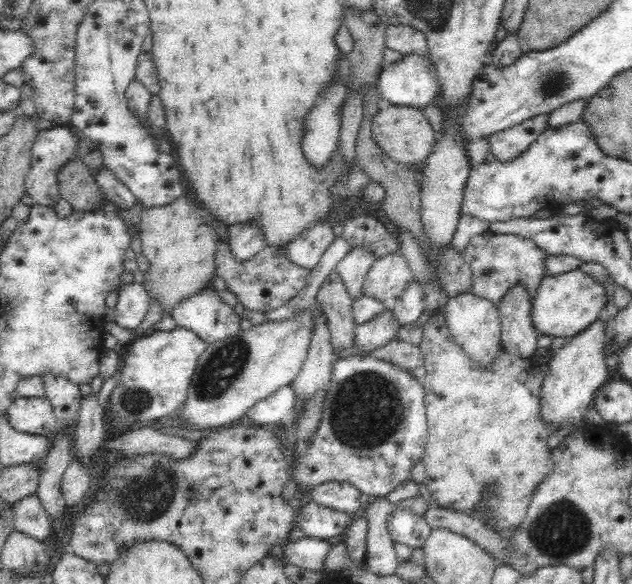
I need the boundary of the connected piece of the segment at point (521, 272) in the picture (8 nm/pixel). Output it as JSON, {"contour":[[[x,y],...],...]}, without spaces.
{"contour":[[[488,229],[470,238],[462,257],[468,261],[472,271],[471,290],[497,306],[506,289],[514,283],[524,283],[532,296],[539,280],[546,276],[542,263],[548,255],[550,253],[540,250],[530,239],[510,234],[507,230],[495,233]]]}

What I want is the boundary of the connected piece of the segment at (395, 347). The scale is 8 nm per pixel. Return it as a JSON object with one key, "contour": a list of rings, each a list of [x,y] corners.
{"contour":[[[398,337],[392,338],[392,340],[389,340],[381,347],[373,348],[369,354],[374,357],[380,357],[383,361],[398,364],[400,367],[404,367],[410,371],[414,370],[416,366],[425,364],[420,347],[413,346]]]}

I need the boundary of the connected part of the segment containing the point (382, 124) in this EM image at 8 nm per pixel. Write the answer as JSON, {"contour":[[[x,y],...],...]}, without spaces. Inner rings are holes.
{"contour":[[[384,104],[373,114],[369,124],[373,142],[394,162],[417,170],[418,164],[430,156],[435,146],[434,130],[424,117],[422,109]]]}

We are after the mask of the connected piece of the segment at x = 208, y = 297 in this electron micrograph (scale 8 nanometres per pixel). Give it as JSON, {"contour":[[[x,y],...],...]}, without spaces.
{"contour":[[[212,283],[174,303],[169,310],[169,315],[180,328],[191,330],[206,343],[213,343],[240,332],[240,321],[242,319],[232,305],[224,302],[220,292]]]}

